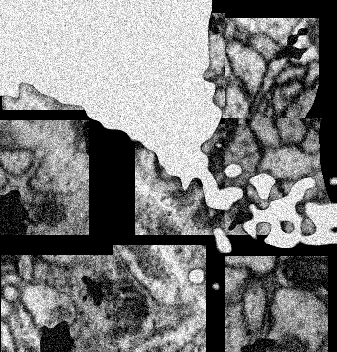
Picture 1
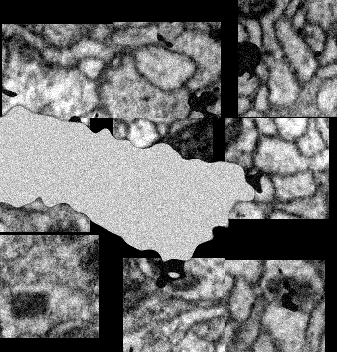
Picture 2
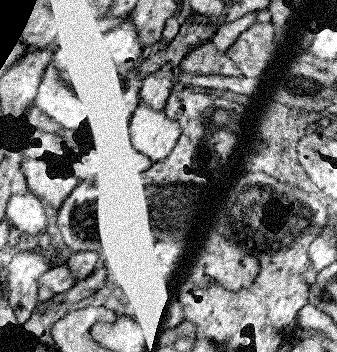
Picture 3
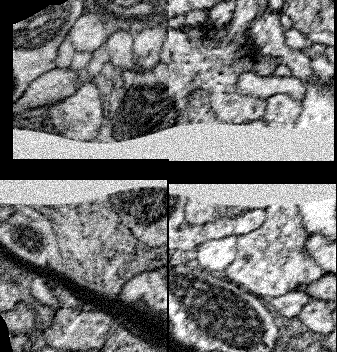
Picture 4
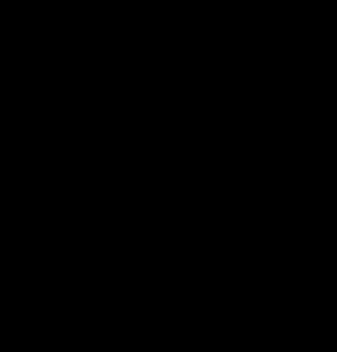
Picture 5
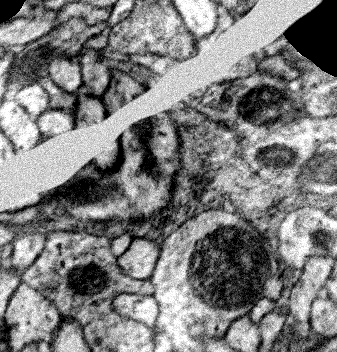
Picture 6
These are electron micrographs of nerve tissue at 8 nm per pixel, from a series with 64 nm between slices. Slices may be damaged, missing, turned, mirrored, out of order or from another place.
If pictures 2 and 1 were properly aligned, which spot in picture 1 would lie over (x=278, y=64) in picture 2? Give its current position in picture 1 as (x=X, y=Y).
(x=228, y=72)

